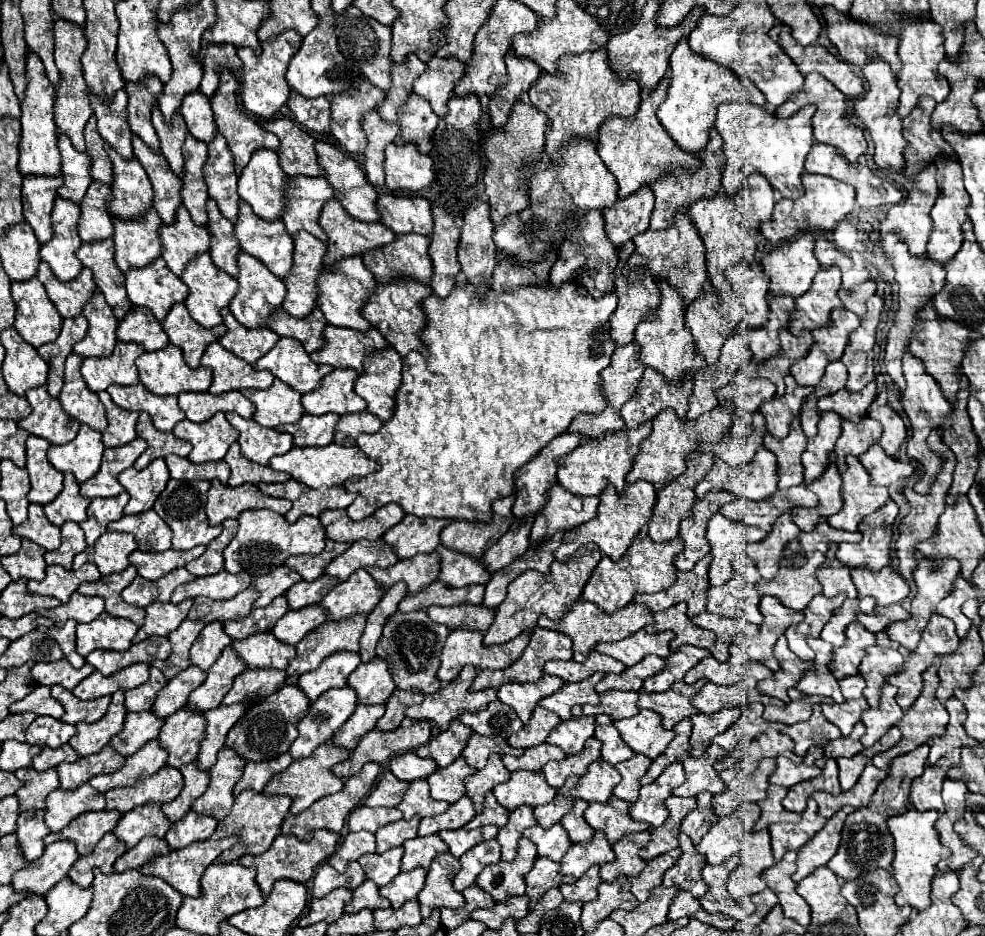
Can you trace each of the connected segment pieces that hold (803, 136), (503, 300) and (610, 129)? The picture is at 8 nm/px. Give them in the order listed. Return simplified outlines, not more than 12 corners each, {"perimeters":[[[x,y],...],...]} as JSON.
{"perimeters":[[[723,103],[721,183],[737,197],[751,173],[781,199],[803,193],[815,139],[807,105],[789,119]],[[457,285],[423,301],[387,503],[489,523],[515,471],[607,407],[615,293]],[[669,77],[635,119],[601,125],[597,151],[629,197],[701,161],[669,139],[657,109]]]}

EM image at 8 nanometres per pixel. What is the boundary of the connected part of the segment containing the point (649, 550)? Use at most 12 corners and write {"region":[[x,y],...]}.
{"region":[[639,533],[621,561],[599,561],[583,599],[605,613],[669,589],[679,537]]}

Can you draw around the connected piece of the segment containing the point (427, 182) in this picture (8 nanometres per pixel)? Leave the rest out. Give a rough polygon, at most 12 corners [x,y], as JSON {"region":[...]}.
{"region":[[415,145],[385,149],[389,191],[417,193],[435,181],[433,161]]}

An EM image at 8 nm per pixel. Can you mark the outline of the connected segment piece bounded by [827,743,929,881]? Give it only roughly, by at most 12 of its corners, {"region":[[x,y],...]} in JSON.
{"region":[[929,745],[895,757],[871,803],[853,811],[827,867],[841,879],[893,863],[885,821],[909,809]]}

